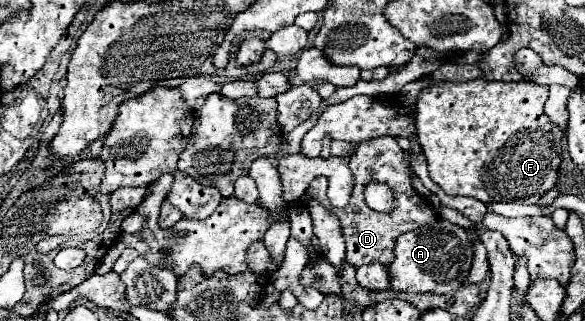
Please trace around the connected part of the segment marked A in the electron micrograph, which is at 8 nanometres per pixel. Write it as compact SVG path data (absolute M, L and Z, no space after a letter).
M446 219L436 221L436 225L424 225L424 229L414 229L396 239L394 261L388 265L390 285L396 291L412 293L450 293L458 289L468 277L472 263L472 243L462 227L452 225Z

